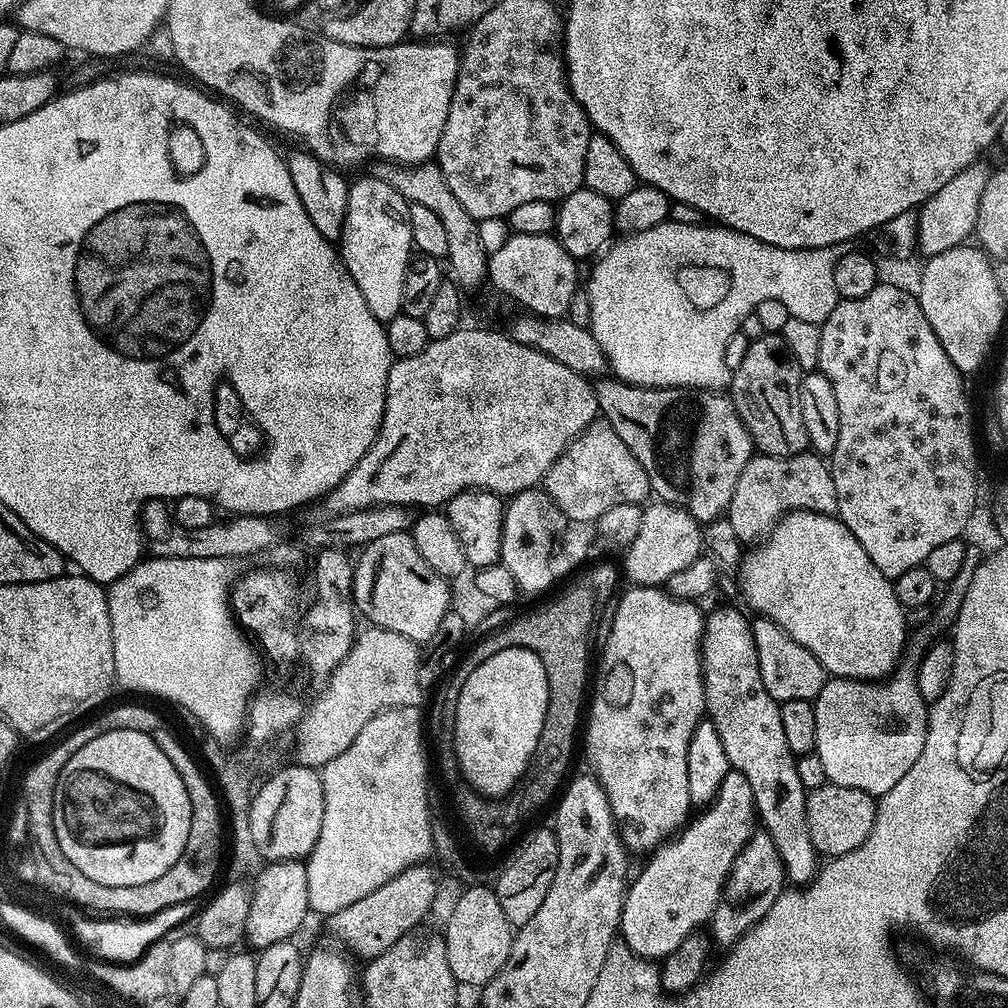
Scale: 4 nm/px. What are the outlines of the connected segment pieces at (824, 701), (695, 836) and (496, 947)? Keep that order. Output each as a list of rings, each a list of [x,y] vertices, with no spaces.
[[[897,667],[883,682],[869,682],[866,680],[850,680],[847,678],[828,678],[825,679],[822,690],[816,696],[816,725],[818,726],[818,734],[816,735],[815,759],[822,762],[827,779],[831,783],[838,786],[850,786],[854,790],[862,790],[868,792],[873,798],[879,798],[889,792],[894,786],[898,786],[901,778],[906,778],[906,770],[910,770],[910,766],[914,766],[914,762],[918,762],[918,754],[922,754],[924,743],[926,742],[926,734],[928,733],[928,713],[929,705],[924,703],[922,694],[918,694],[918,686],[916,685],[916,673],[911,667]]]
[[[729,770],[718,794],[701,812],[704,813],[696,821],[693,819],[679,835],[655,849],[650,858],[652,861],[641,870],[636,881],[631,881],[627,889],[624,910],[620,914],[620,928],[622,940],[624,936],[623,943],[637,956],[654,962],[663,961],[679,950],[682,942],[697,931],[696,927],[700,923],[711,921],[721,903],[720,891],[725,891],[726,881],[738,857],[743,853],[744,845],[752,839],[757,827],[755,824],[758,824],[756,799],[750,782],[741,772],[735,770]]]
[[[468,886],[456,900],[452,913],[448,916],[448,925],[442,928],[446,954],[450,962],[452,977],[461,985],[477,984],[483,986],[502,970],[506,958],[510,958],[510,946],[514,935],[514,926],[502,914],[495,891],[491,887]]]

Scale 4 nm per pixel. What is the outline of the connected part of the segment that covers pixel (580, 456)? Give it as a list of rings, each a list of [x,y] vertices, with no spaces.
[[[607,422],[593,423],[592,427],[581,432],[564,452],[561,453],[548,468],[542,481],[542,488],[548,491],[550,499],[556,503],[556,508],[564,516],[576,520],[572,522],[584,522],[580,520],[589,520],[595,522],[600,519],[602,513],[610,510],[619,504],[639,504],[643,505],[649,499],[649,479],[646,469],[639,464],[638,458],[630,452],[618,434]]]

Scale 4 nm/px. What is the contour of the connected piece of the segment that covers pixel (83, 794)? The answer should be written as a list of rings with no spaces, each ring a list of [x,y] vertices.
[[[125,728],[103,732],[67,759],[56,788],[50,792],[50,827],[56,831],[54,838],[62,854],[66,854],[86,878],[94,878],[94,882],[102,882],[102,886],[142,886],[142,882],[162,878],[162,874],[178,862],[190,834],[190,798],[178,770],[174,770],[174,762],[170,762],[146,734]]]

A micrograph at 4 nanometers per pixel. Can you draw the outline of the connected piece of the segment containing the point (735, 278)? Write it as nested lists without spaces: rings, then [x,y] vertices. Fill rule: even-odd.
[[[672,223],[641,228],[620,241],[617,239],[599,257],[601,260],[586,285],[592,339],[597,349],[606,354],[608,367],[613,373],[616,371],[617,381],[641,388],[727,389],[730,369],[724,357],[726,342],[758,302],[774,298],[774,302],[786,306],[789,316],[815,325],[824,321],[838,303],[832,277],[832,248],[779,248],[733,228]]]

